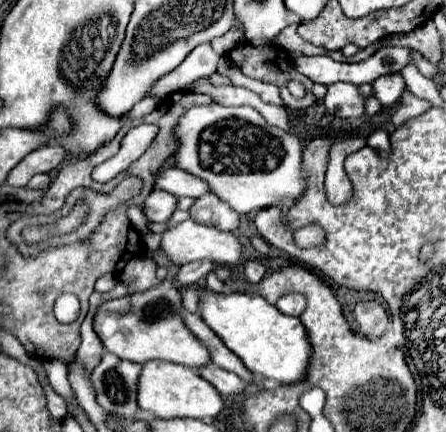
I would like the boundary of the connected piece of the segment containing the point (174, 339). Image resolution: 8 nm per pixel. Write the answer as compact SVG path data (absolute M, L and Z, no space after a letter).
M166 278L158 286L152 286L144 292L108 300L98 306L94 314L94 332L102 340L104 350L130 362L144 364L148 360L166 360L188 368L206 366L210 364L210 354L182 324L180 308L180 292L172 280Z

